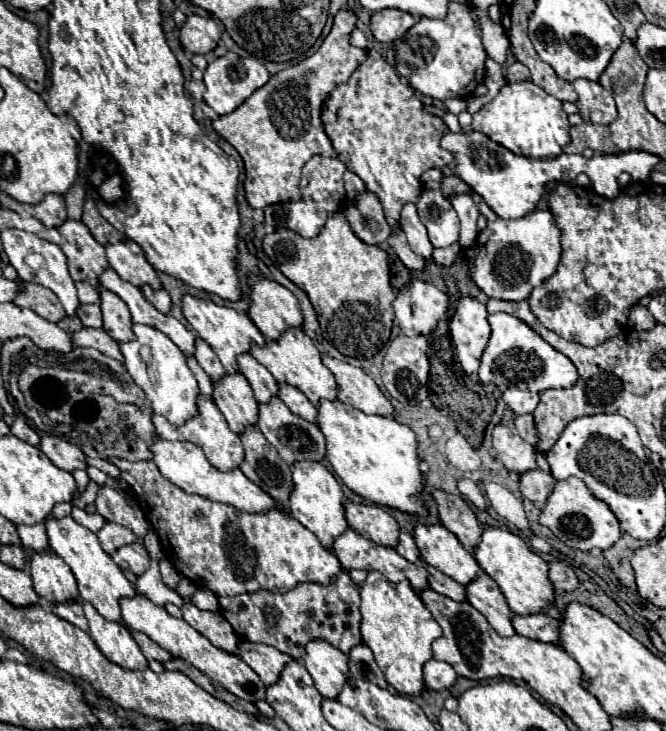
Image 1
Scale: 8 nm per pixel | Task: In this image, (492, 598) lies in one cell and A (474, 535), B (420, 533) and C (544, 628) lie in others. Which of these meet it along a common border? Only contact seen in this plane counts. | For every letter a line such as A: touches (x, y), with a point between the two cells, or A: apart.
A: apart
B: touches (474, 578)
C: touches (513, 625)

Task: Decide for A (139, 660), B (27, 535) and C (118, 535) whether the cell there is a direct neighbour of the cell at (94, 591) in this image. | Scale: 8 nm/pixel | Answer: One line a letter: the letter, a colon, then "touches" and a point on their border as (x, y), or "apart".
A: touches (99, 612)
B: touches (47, 535)
C: touches (101, 545)

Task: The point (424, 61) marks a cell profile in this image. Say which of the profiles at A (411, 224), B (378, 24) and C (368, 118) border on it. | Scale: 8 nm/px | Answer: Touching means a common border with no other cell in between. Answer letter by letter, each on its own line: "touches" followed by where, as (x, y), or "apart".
A: apart
B: touches (403, 35)
C: touches (401, 77)

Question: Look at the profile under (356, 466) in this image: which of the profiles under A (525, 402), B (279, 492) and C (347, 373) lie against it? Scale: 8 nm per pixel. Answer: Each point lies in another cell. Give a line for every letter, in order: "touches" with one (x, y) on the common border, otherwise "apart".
A: apart
B: apart
C: touches (362, 410)

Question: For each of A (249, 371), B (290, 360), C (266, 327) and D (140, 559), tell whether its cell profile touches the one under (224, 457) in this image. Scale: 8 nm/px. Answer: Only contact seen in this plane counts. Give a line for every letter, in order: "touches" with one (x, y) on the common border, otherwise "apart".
A: apart
B: apart
C: apart
D: apart

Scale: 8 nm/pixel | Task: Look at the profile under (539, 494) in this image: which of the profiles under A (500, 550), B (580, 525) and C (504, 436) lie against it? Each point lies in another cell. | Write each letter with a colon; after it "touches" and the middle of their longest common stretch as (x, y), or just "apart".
A: apart
B: touches (550, 492)
C: touches (528, 470)

